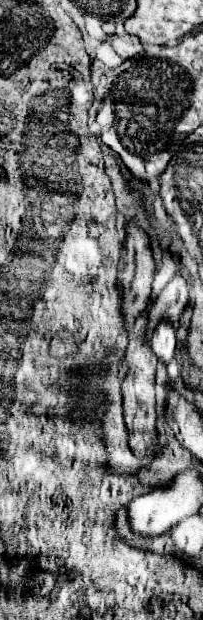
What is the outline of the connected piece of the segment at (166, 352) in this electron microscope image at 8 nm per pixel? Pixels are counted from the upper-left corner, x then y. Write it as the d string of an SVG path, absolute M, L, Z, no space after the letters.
M163 317L157 323L157 327L155 327L149 343L151 343L153 353L159 357L159 361L167 363L167 361L173 359L177 341L175 341L175 329L173 329L173 325L171 325L171 321L167 317Z

